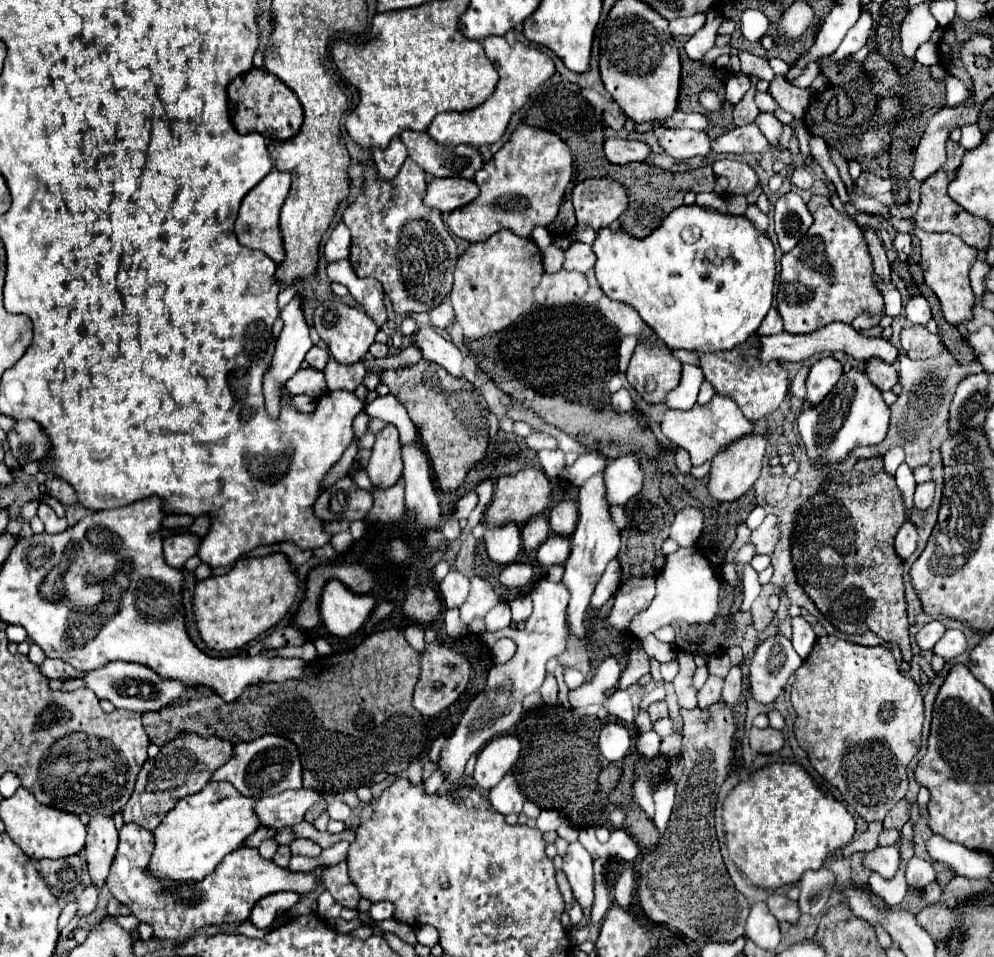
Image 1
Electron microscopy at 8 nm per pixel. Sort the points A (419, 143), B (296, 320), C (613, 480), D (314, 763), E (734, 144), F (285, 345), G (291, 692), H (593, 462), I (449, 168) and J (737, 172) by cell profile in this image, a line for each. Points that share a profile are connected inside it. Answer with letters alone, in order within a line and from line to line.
A I
B F
C
D G
E
H
J

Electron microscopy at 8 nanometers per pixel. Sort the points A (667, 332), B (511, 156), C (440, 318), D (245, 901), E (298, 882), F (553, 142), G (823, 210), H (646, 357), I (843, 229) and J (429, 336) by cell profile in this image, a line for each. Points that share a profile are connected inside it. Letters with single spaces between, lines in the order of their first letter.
A
B F
C
D E
G I
H
J

